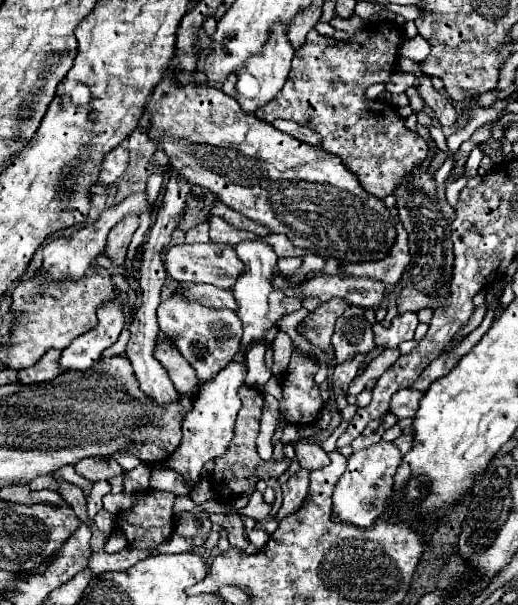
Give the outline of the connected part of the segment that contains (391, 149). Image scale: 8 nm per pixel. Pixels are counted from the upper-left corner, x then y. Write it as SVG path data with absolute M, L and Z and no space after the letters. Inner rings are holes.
M389 20L369 22L349 38L349 48L335 46L333 38L311 30L305 46L295 52L285 86L267 106L257 110L257 118L263 122L283 118L315 130L321 136L321 148L337 154L347 170L357 176L363 190L383 200L429 154L425 138L405 128L405 118L397 114L397 106L365 96L371 84L389 82L403 42L403 32Z

